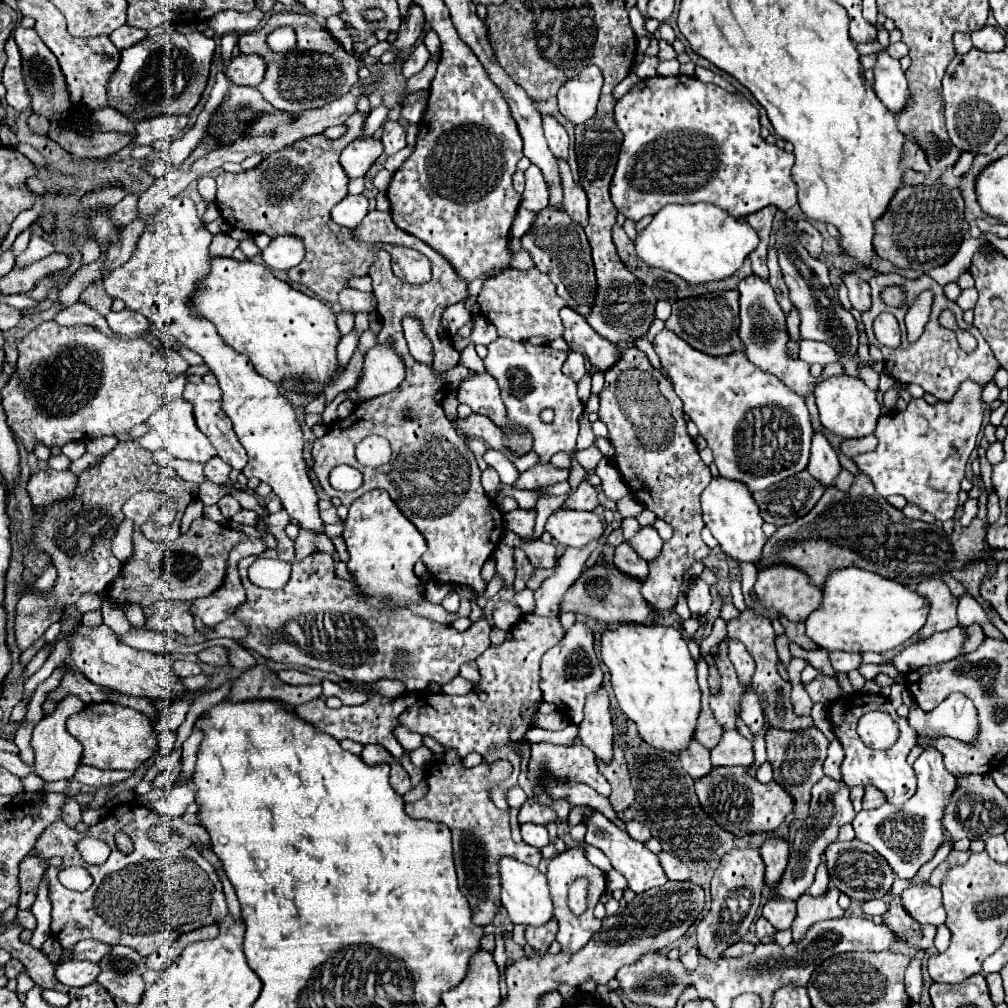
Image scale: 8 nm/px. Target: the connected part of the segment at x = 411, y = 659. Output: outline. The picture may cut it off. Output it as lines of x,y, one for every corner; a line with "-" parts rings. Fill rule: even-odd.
284,508
264,518
264,522
266,532
276,536
276,548
266,550
262,558
290,562
292,576
282,590
266,590
254,586
246,574
257,556
240,560
238,572
242,584
246,584
248,600
240,606
236,616
248,628
248,636
240,640
244,648
254,650
274,662
334,672
340,676
340,680
348,682
362,684
388,678
404,682
406,692
422,692
430,682
440,686
448,684
454,676
458,676
464,662
476,660
490,646
490,626
486,618
474,622
466,632
458,632
430,618
416,616
404,608
370,608
364,598
360,600
348,580
334,576
334,560
330,554
316,552
312,558
296,560
294,540
290,540
284,532
284,526
290,522
-
300,616
308,618
308,638
298,642
294,638
284,638
284,626

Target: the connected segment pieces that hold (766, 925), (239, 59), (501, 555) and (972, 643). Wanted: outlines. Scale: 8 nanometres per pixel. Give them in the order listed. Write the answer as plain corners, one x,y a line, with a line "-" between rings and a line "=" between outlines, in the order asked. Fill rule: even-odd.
758,918
758,922
756,922
756,936
764,938
764,936
774,936
774,934
776,934
776,928
766,918
=
238,54
230,60
226,68
226,78
236,86
258,86
264,78
266,66
260,56
=
498,544
496,552
494,552
494,558
496,558
496,574
500,574
506,582
506,586
512,586
514,582
514,550
506,544
=
980,624
968,626
966,628
966,640
964,640
964,646
962,646
962,652
960,654
968,654
968,652
976,650
982,640
984,640
984,630
980,628

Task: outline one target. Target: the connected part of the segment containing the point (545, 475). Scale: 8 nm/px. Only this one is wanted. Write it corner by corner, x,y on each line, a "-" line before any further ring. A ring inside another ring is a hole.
536,464
530,470
520,474
520,478
516,482
516,488
520,488
520,490
534,490
534,488
540,488
540,486
566,482
568,476
570,476
568,468
560,470
554,464

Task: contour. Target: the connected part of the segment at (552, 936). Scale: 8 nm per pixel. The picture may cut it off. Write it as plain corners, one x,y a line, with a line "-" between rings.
550,920
544,926
528,926
526,928
526,940
536,952
546,954
548,946
556,940
556,932
558,932
558,922

